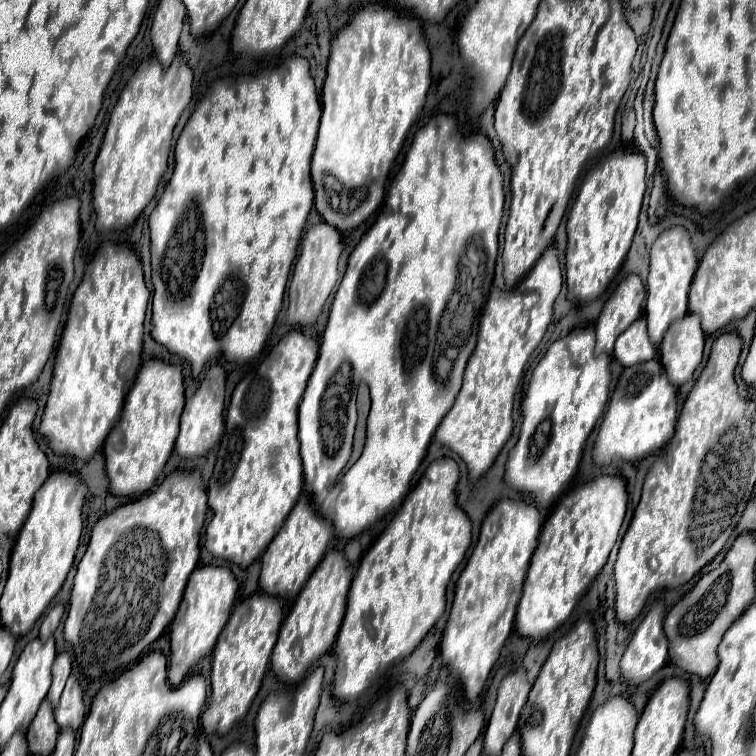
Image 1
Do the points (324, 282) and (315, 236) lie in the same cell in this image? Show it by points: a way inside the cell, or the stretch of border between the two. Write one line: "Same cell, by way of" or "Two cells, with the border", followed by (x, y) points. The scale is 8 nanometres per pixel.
Same cell, by way of (327, 276), (323, 242)

